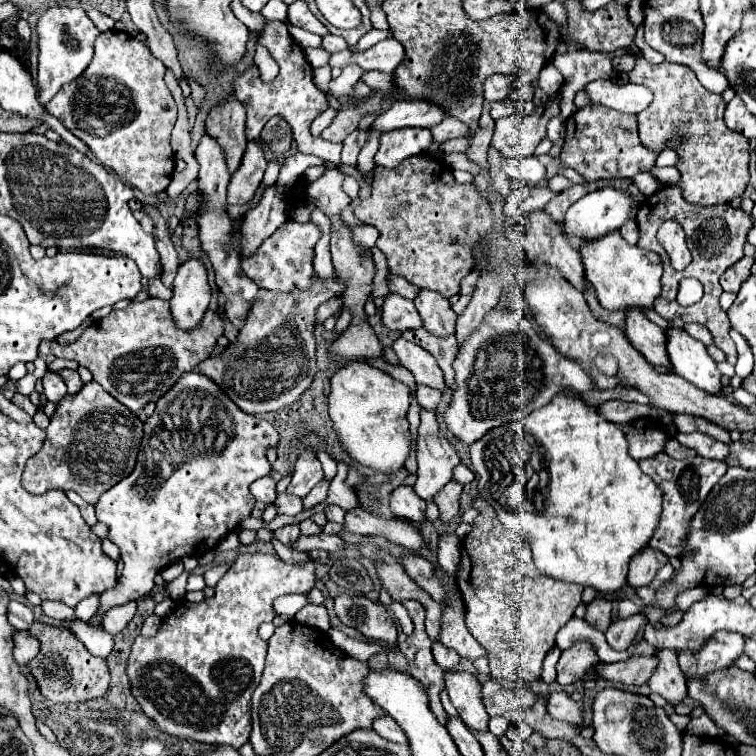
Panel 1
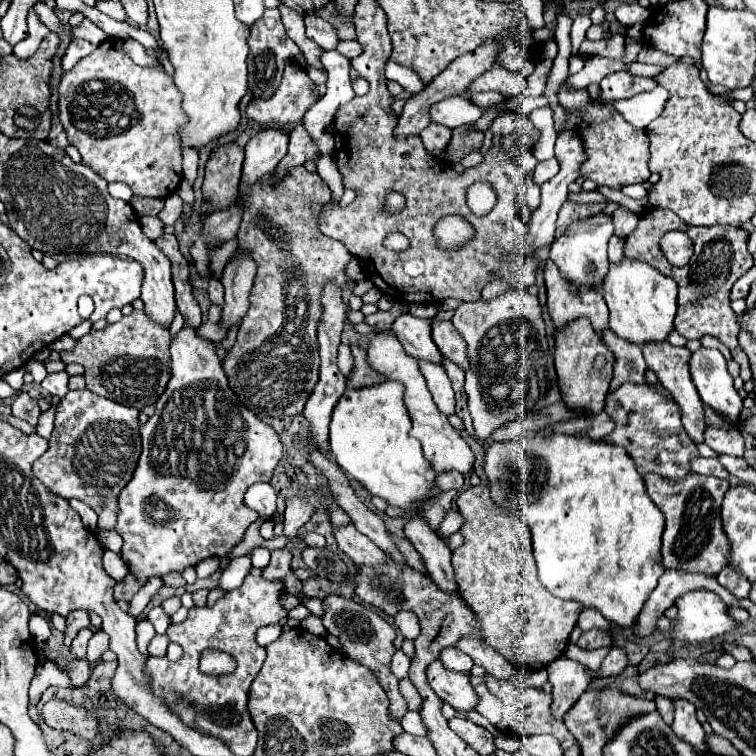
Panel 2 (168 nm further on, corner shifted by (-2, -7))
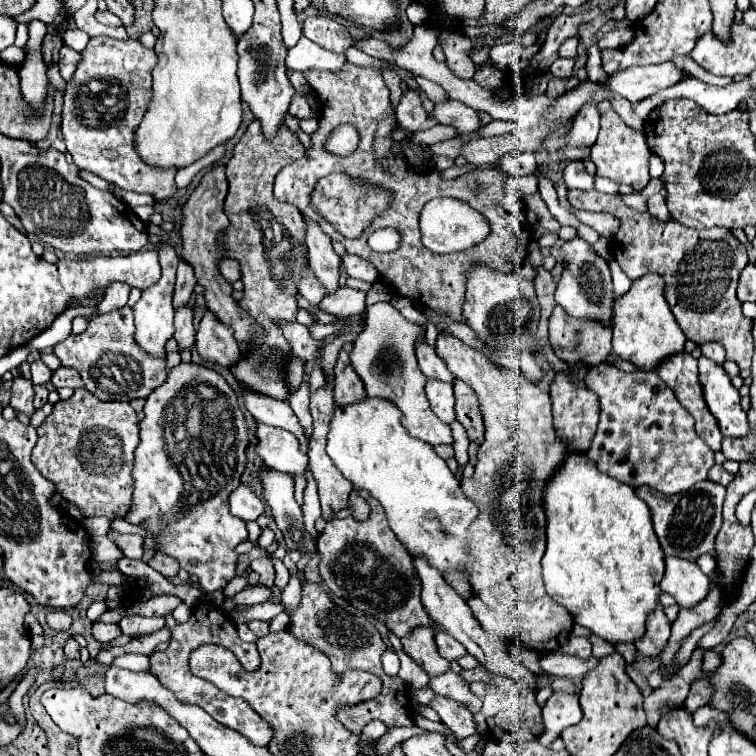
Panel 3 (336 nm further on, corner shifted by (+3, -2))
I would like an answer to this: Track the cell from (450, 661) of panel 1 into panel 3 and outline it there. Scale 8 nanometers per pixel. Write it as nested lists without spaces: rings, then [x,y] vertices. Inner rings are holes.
[[[437,631],[435,633],[435,643],[437,643],[437,649],[441,653],[441,657],[445,657],[447,661],[457,661],[459,657],[467,655],[465,647],[461,647],[461,643],[457,643],[449,633],[445,631]]]

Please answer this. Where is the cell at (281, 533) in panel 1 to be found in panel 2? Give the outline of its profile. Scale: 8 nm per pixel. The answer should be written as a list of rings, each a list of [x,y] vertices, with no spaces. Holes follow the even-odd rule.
[[[286,548],[272,550],[272,560],[270,560],[270,564],[262,570],[262,576],[270,578],[270,580],[280,580],[282,576],[288,574],[290,562],[292,562],[292,552],[290,552],[290,550],[286,550]]]

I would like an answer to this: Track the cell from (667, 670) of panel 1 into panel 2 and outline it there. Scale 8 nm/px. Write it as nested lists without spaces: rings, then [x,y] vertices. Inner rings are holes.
[[[672,698],[672,704],[674,704],[674,724],[672,724],[672,730],[676,732],[676,736],[682,738],[684,742],[692,744],[698,754],[708,754],[706,748],[704,748],[706,732],[702,730],[700,722],[696,720],[694,704],[690,704],[688,700],[678,700],[678,698]]]

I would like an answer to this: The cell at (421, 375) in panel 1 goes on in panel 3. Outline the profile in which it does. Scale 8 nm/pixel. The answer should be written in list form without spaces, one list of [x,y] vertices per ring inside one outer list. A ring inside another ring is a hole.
[[[429,379],[425,385],[425,393],[427,399],[431,403],[433,413],[447,425],[451,425],[455,421],[455,397],[453,397],[453,385],[437,381],[437,379]]]

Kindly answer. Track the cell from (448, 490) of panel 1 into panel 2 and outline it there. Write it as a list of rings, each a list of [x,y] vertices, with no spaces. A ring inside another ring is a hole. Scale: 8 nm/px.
[[[446,472],[446,474],[438,474],[436,476],[436,490],[438,494],[448,492],[448,490],[460,490],[464,484],[464,476],[460,472]]]

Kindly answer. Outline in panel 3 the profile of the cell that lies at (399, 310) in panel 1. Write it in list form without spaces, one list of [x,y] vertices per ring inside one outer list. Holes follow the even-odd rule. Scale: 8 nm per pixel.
[[[427,343],[417,345],[417,359],[419,359],[419,369],[423,371],[425,377],[429,379],[439,379],[445,383],[453,383],[453,373],[447,371],[445,363],[437,357],[435,349],[431,349]]]

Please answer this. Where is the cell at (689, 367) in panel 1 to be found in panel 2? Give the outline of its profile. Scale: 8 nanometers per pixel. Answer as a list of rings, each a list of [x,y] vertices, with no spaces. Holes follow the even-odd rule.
[[[700,348],[690,356],[690,376],[706,406],[712,406],[726,420],[734,422],[742,410],[742,398],[726,370],[726,358],[714,348]]]

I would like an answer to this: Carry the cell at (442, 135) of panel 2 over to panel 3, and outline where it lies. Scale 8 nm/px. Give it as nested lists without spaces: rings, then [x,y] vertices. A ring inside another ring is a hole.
[[[413,89],[403,93],[403,97],[395,109],[395,117],[403,129],[409,129],[413,133],[425,131],[425,129],[431,129],[437,125],[437,119],[433,119],[431,115],[425,113],[419,93]]]

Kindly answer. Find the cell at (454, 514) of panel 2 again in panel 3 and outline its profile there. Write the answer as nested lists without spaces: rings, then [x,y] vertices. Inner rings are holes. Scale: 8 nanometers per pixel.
[[[363,399],[361,403],[353,403],[347,407],[335,407],[331,429],[327,435],[327,453],[335,467],[357,487],[367,489],[371,497],[375,497],[385,509],[385,517],[389,521],[395,537],[405,545],[409,555],[425,557],[425,561],[435,567],[441,575],[449,571],[465,571],[469,563],[469,527],[477,519],[477,505],[461,491],[461,483],[449,471],[447,463],[435,455],[433,447],[425,441],[413,439],[405,427],[401,425],[401,411],[387,399]]]

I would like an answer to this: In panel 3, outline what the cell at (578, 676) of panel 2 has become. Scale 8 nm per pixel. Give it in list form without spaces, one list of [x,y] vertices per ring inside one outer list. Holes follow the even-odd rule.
[[[555,691],[553,697],[543,707],[545,733],[539,737],[541,745],[549,747],[565,727],[577,725],[581,717],[583,717],[583,711],[579,705],[579,695]]]

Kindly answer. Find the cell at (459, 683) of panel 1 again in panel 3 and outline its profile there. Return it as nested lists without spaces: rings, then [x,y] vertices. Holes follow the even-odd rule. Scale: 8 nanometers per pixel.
[[[415,627],[409,635],[405,635],[405,639],[401,639],[401,643],[403,643],[403,651],[415,663],[419,663],[427,671],[427,675],[433,677],[449,671],[449,661],[443,659],[437,651],[433,627]]]

